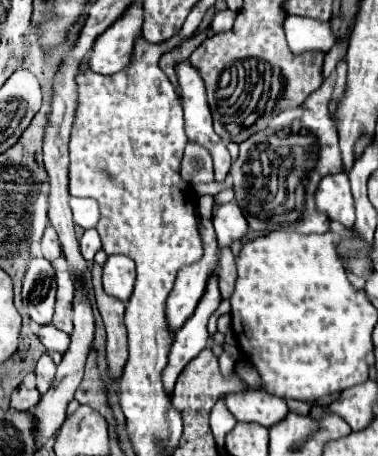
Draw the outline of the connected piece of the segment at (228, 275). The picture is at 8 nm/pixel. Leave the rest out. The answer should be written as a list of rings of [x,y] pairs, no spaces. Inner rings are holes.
[[[221,249],[221,271],[219,271],[219,289],[223,299],[229,299],[233,295],[235,279],[237,279],[237,267],[235,267],[235,257],[231,249]]]

